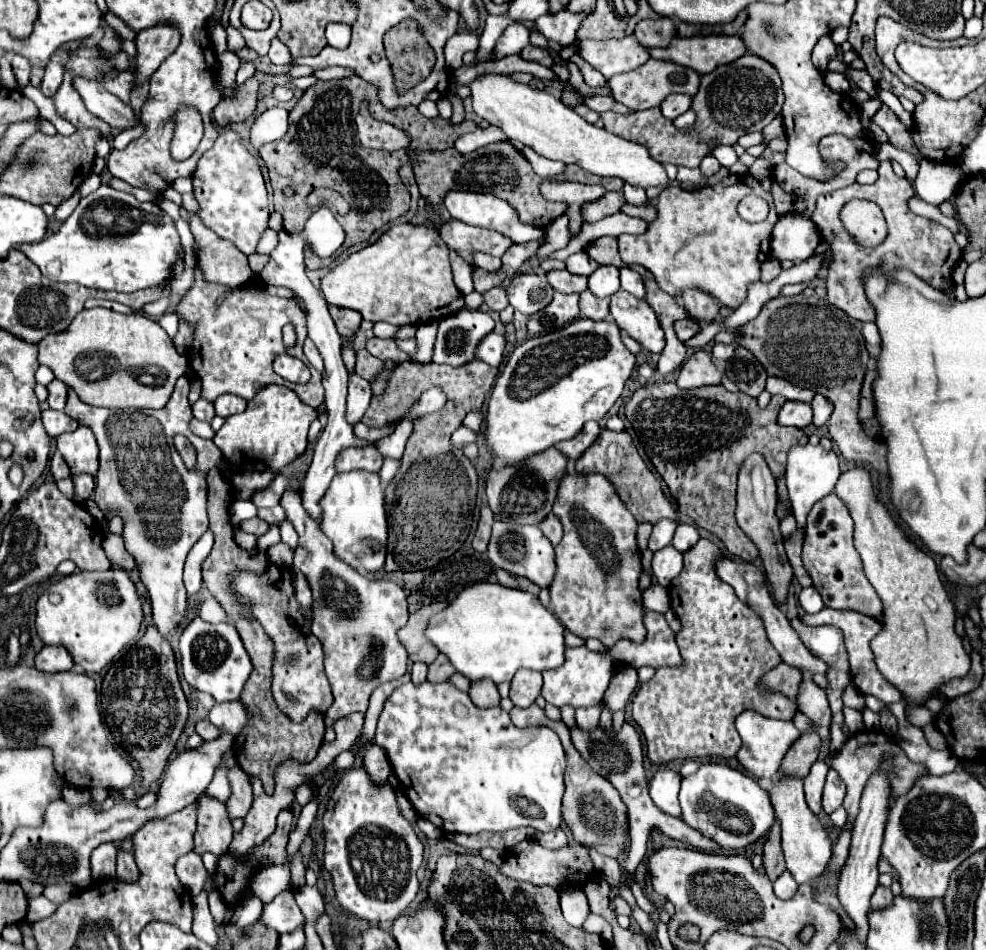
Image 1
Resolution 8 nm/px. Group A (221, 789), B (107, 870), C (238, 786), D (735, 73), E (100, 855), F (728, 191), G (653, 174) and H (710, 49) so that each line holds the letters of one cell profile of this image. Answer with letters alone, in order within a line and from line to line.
A
B E
C
D
F
G
H

